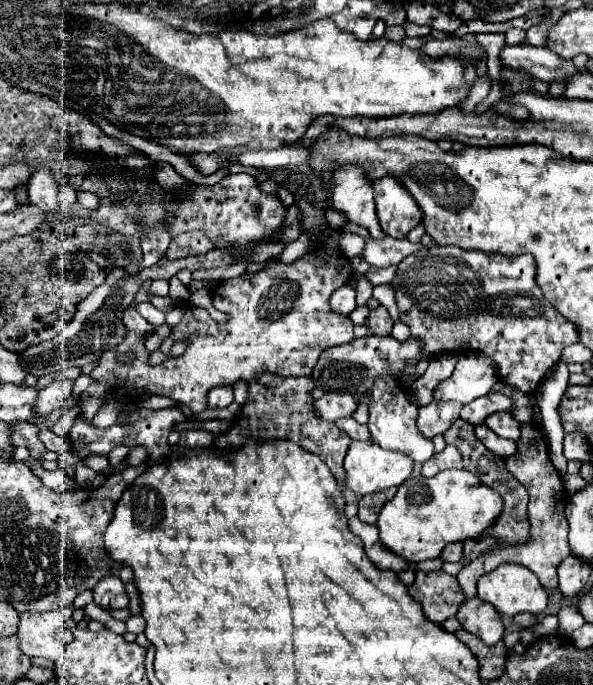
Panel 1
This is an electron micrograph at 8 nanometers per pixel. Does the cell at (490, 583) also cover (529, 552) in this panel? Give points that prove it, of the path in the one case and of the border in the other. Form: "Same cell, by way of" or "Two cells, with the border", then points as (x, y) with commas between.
Two cells, with the border (477, 596), (478, 579), (482, 575), (496, 570), (496, 567), (504, 563), (517, 563), (528, 568), (540, 580), (542, 587), (549, 592)

